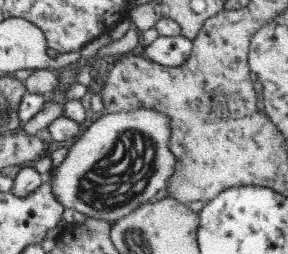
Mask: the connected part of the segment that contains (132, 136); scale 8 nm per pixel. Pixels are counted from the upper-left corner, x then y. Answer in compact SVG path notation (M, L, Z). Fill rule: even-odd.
M155 109L104 113L68 143L66 156L51 170L51 194L64 208L107 222L115 222L142 203L149 202L158 191L166 188L168 177L174 170L175 160L168 148L168 139L171 137L170 121L164 113Z

